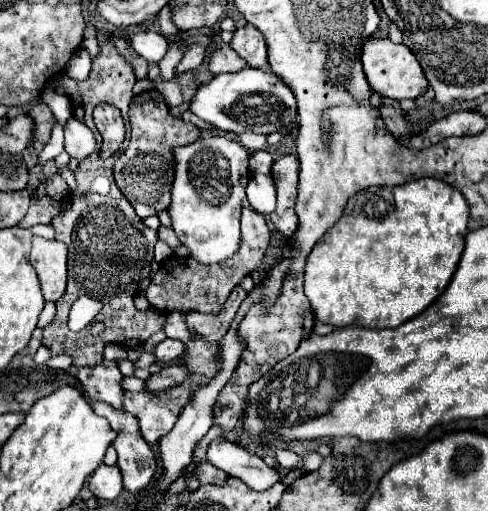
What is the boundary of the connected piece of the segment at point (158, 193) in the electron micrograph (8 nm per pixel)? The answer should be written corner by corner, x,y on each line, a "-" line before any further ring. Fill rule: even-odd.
155,89
145,91
145,93
137,95
133,99
129,117
131,117
131,141
129,141
129,147
117,157
117,161
113,165
113,177
115,177
115,183
117,183
119,191
133,205
135,213
141,219
145,219
149,215
157,215
159,211
165,211
169,207
169,203
171,203
171,183
173,183
173,161
171,159
173,159
173,155
171,155
169,149
173,145
189,145
189,143
193,143
199,137
199,129
195,125
191,125
191,123
181,121
181,119
173,119
169,115
169,107
167,107
165,99

